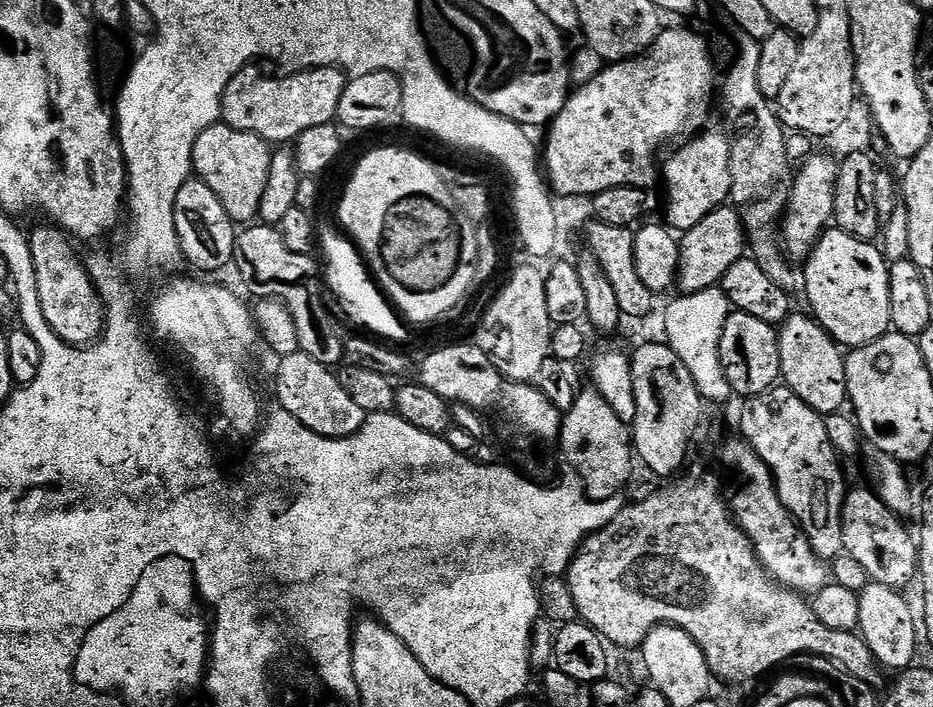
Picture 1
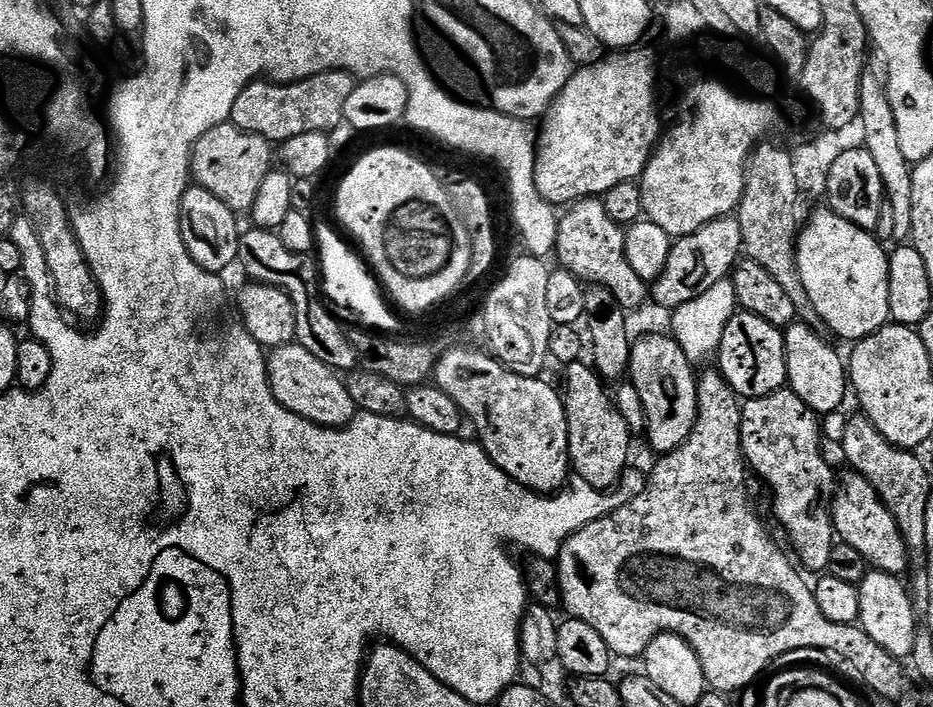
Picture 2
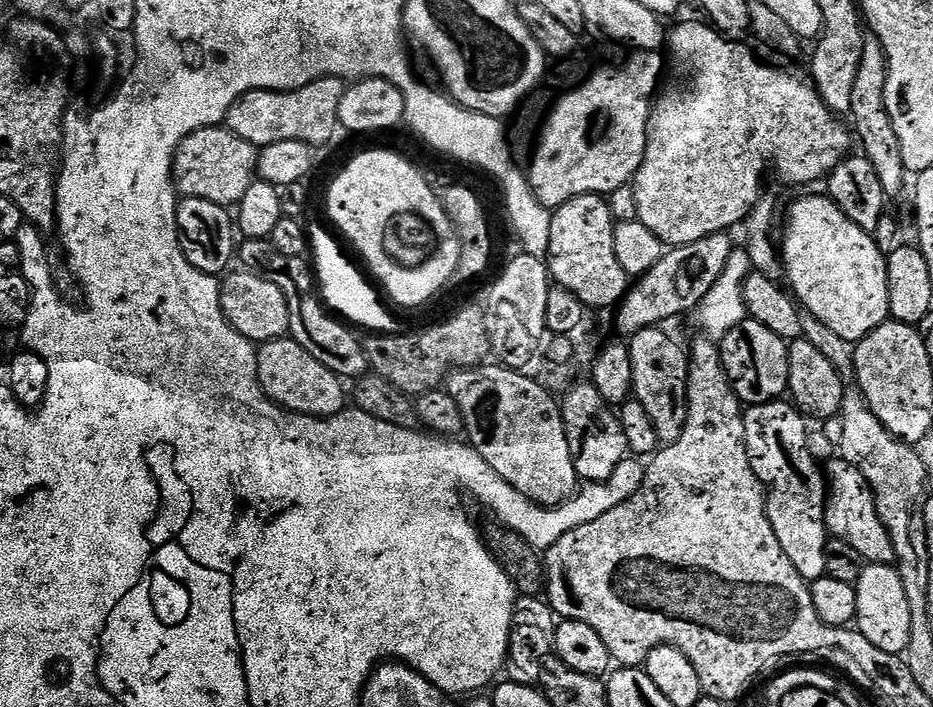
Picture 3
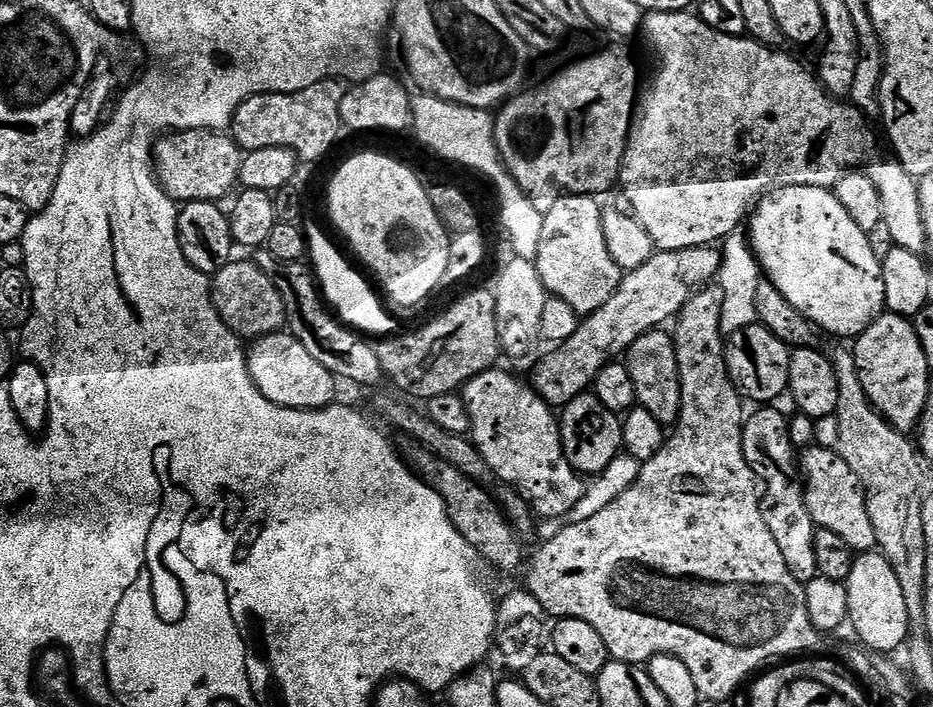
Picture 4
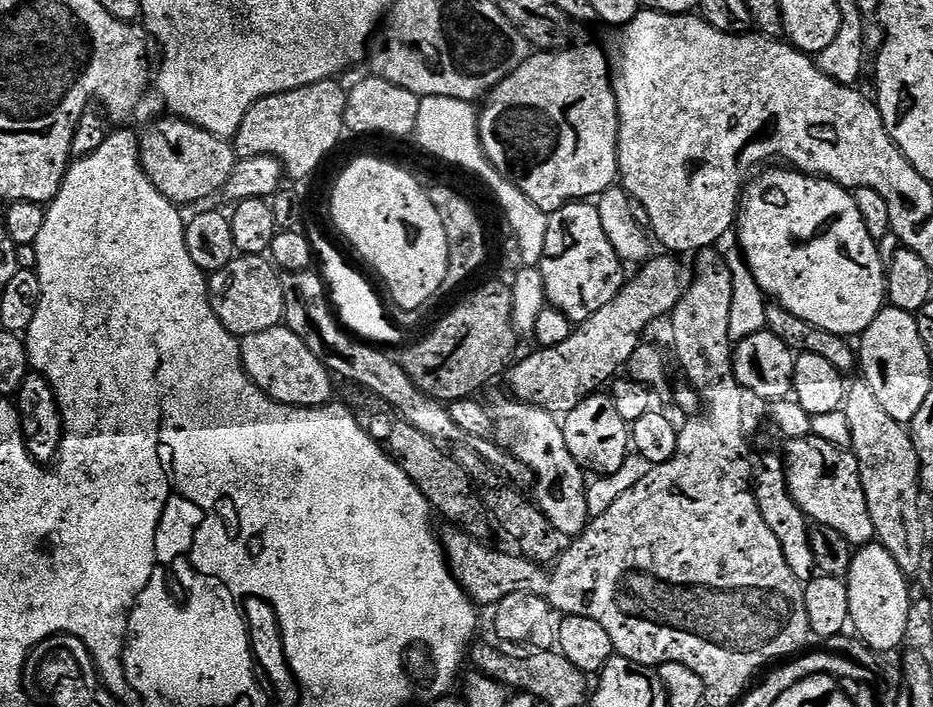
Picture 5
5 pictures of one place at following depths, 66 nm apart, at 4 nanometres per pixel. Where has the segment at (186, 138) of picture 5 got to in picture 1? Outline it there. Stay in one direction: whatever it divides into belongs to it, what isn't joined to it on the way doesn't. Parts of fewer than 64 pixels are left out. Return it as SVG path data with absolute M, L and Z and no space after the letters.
M217 122L196 139L192 167L195 175L218 194L237 225L244 226L259 217L262 194L270 178L273 151L273 145L258 134L234 130L229 124Z

